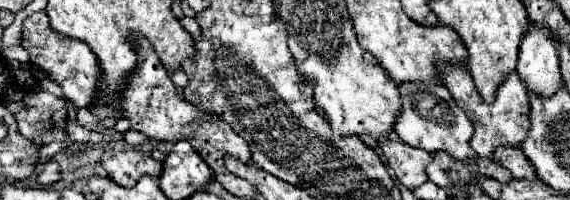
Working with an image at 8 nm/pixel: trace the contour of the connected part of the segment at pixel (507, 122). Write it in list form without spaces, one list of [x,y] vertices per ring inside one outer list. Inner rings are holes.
[[[440,63],[438,65],[442,79],[446,83],[446,87],[450,89],[456,105],[466,113],[466,117],[472,121],[474,125],[474,135],[472,135],[472,149],[480,155],[480,157],[492,157],[496,147],[520,147],[522,141],[528,137],[528,129],[530,129],[530,103],[528,103],[528,95],[526,95],[526,87],[522,85],[520,77],[516,73],[512,73],[510,77],[506,77],[506,81],[500,85],[496,101],[492,105],[484,103],[482,97],[476,91],[476,85],[470,77],[470,73],[460,67],[460,65],[450,65],[450,63]]]

